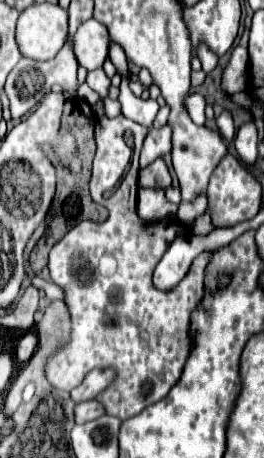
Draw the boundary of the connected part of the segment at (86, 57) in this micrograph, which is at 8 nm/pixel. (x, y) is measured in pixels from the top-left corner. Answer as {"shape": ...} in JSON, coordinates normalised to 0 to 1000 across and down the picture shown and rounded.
{"shape":[[[348,39],[295,61],[288,79],[273,83],[273,96],[303,144],[318,144],[326,153],[364,153],[386,148],[394,131],[409,127],[417,74],[386,48]]]}

